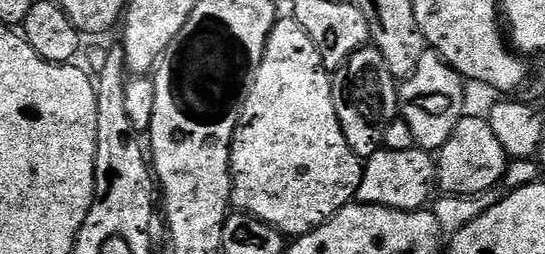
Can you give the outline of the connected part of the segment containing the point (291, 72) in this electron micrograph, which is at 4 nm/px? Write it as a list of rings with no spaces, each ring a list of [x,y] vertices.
[[[278,17],[265,44],[263,60],[253,71],[235,128],[233,147],[229,149],[232,205],[240,213],[250,214],[286,236],[309,234],[356,199],[362,169],[362,159],[347,144],[347,136],[343,136],[335,112],[333,79],[311,36],[303,32],[293,17]]]

